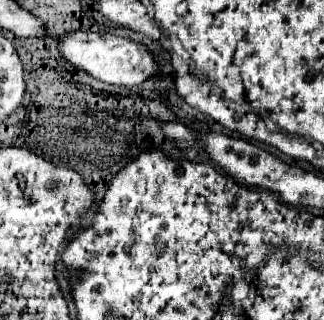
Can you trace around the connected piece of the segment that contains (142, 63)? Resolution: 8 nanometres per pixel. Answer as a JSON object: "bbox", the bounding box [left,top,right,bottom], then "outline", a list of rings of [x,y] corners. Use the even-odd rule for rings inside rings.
{"bbox":[56,30,158,86],"outline":[[[72,30],[64,36],[56,38],[60,54],[76,68],[86,70],[90,76],[108,82],[108,84],[122,84],[122,86],[134,86],[144,82],[146,78],[154,76],[158,72],[154,56],[146,50],[144,44],[138,44],[128,38],[120,38],[114,34],[96,34],[96,32],[84,32],[84,30]]]}

